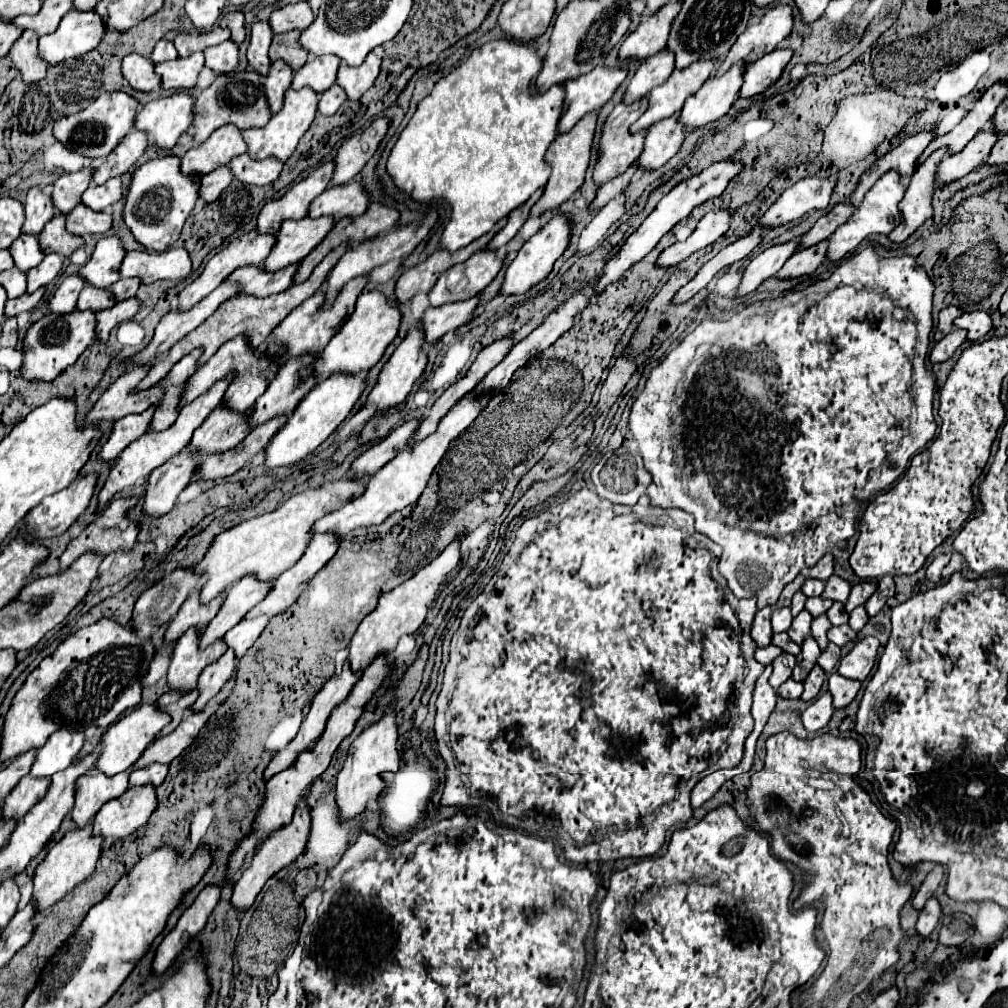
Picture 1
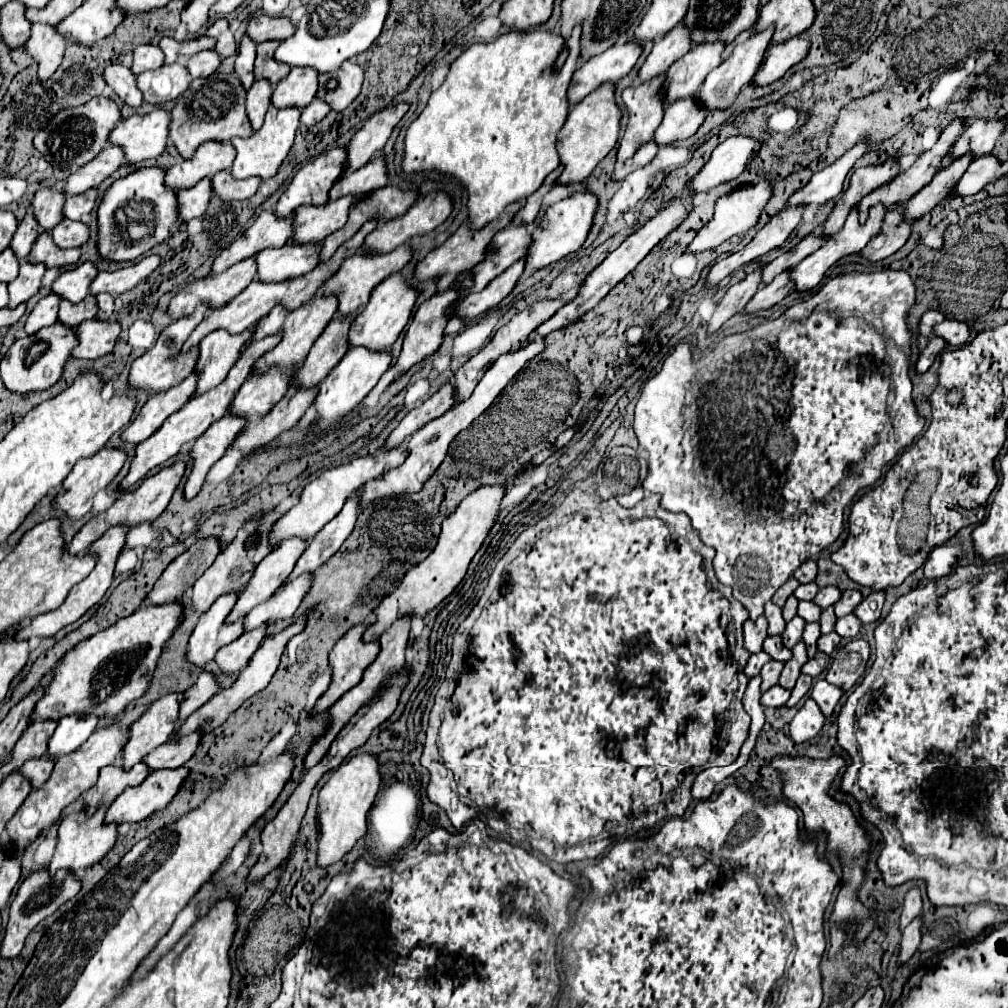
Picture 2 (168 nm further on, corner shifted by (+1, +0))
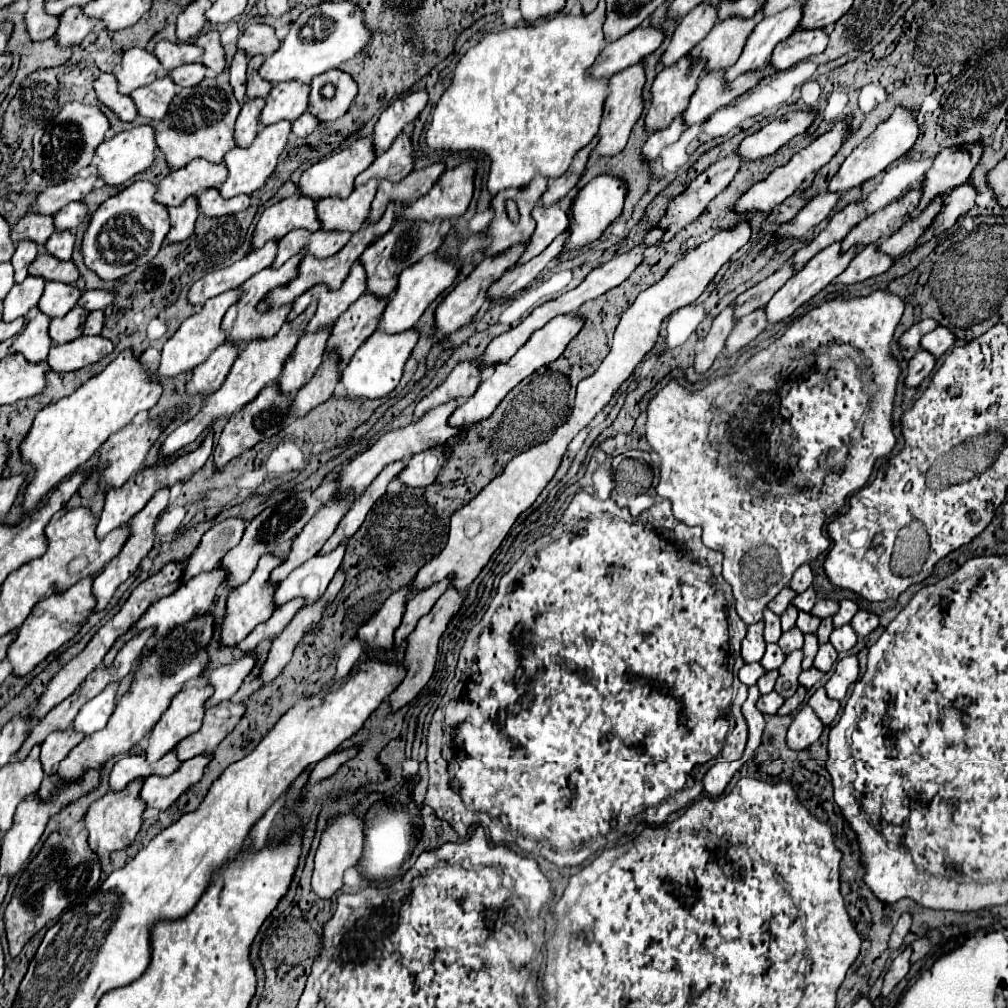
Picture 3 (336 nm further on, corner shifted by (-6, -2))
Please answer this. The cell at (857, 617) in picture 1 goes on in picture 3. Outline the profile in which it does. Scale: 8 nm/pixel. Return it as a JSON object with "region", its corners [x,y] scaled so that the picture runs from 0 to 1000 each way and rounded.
{"region":[[[838,620],[838,622],[832,622],[824,628],[824,640],[830,644],[830,646],[842,646],[848,638],[850,638],[850,628],[844,620]]]}

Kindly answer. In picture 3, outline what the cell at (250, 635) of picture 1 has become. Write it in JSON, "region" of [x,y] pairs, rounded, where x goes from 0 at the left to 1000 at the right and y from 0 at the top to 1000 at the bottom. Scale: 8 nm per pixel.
{"region":[[[336,541],[324,551],[313,551],[303,561],[295,563],[273,586],[271,598],[273,602],[283,600],[285,596],[293,592],[301,592],[303,600],[311,600],[316,596],[316,592],[322,588],[326,576],[334,568],[338,555],[342,549],[342,541]]]}

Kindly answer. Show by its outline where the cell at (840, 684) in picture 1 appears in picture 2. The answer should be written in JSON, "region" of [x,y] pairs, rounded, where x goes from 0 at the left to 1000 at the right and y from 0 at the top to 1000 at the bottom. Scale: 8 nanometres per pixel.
{"region":[[[810,676],[808,682],[806,682],[804,691],[812,697],[813,705],[819,711],[823,711],[827,701],[829,701],[829,697],[831,697],[831,693],[835,691],[835,684],[831,684],[829,680],[823,680],[821,676]]]}

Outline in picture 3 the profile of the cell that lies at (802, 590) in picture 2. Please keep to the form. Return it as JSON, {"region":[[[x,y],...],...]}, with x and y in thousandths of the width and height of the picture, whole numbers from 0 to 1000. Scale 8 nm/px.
{"region":[[[803,582],[799,588],[793,588],[789,594],[787,594],[787,600],[795,606],[805,606],[805,602],[809,600],[811,596],[811,588],[807,582]]]}

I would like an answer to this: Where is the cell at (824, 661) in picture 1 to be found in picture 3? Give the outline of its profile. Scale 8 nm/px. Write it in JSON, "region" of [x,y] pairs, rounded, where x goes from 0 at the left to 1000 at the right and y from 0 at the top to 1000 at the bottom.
{"region":[[[805,662],[805,664],[801,664],[801,666],[797,666],[795,670],[793,670],[793,678],[797,680],[797,682],[801,682],[801,684],[805,684],[811,676],[814,676],[818,672],[818,668],[814,666],[814,664],[811,664],[811,662]]]}

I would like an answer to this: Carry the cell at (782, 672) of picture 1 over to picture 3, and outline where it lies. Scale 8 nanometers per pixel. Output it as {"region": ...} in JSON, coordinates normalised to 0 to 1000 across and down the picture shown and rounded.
{"region":[[[761,666],[761,668],[755,672],[755,676],[751,676],[753,686],[755,686],[755,688],[765,688],[765,686],[767,686],[767,682],[769,682],[771,672],[773,672],[773,668],[771,668],[771,666]]]}

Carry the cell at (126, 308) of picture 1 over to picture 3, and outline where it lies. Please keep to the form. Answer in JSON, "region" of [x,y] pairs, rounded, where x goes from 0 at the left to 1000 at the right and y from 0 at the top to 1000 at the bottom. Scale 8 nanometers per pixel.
{"region":[[[80,332],[74,338],[53,344],[47,358],[53,368],[76,368],[90,360],[96,360],[112,346],[114,342],[100,332]]]}

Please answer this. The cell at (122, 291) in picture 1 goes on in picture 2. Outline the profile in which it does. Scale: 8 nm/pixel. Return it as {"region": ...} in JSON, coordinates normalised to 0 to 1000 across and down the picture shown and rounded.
{"region":[[[99,291],[95,297],[97,297],[97,311],[95,311],[95,316],[107,318],[109,313],[113,311],[113,295],[107,293],[107,291]]]}

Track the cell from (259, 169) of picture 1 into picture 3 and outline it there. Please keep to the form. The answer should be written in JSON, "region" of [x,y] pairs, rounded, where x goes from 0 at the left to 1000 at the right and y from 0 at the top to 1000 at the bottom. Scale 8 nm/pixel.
{"region":[[[203,188],[197,191],[197,205],[199,211],[205,215],[217,215],[217,213],[231,213],[249,203],[249,193],[235,193],[229,197],[219,195],[217,188]]]}

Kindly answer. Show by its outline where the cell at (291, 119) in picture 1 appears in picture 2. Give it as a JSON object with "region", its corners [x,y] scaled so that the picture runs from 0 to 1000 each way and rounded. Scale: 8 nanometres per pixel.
{"region":[[[268,106],[262,118],[262,124],[248,134],[246,138],[238,138],[232,136],[228,142],[234,148],[234,158],[232,164],[228,168],[228,174],[232,178],[246,178],[246,176],[258,176],[258,178],[266,178],[272,176],[278,162],[284,158],[290,142],[292,142],[292,132],[296,128],[296,120],[298,120],[298,110],[288,106],[288,108],[272,108]]]}

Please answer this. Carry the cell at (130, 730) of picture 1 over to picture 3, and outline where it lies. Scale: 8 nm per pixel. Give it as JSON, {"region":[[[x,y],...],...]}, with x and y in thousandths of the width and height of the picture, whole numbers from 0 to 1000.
{"region":[[[186,680],[180,688],[176,688],[162,707],[158,717],[152,721],[146,741],[144,753],[148,757],[158,755],[166,745],[170,745],[176,735],[193,727],[199,721],[201,713],[201,697],[211,689],[211,682],[193,682]]]}

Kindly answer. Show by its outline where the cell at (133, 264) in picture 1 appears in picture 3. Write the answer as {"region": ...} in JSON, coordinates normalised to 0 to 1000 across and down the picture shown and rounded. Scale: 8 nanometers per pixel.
{"region":[[[90,287],[90,289],[84,289],[80,293],[80,299],[78,303],[88,307],[88,309],[94,309],[94,307],[104,307],[108,305],[116,295],[116,289],[104,289],[104,287]]]}

